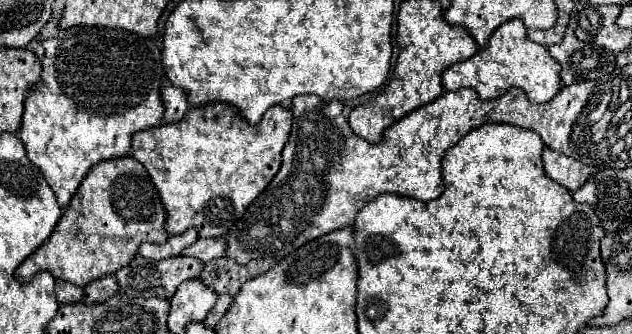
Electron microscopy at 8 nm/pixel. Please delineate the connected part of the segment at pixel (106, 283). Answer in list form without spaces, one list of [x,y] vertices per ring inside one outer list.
[[[106,275],[102,279],[96,279],[92,283],[88,283],[84,287],[84,297],[82,303],[86,305],[94,305],[94,303],[104,303],[108,297],[116,295],[118,291],[118,283],[114,279],[114,275]]]

